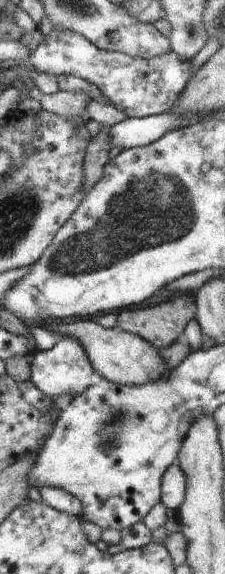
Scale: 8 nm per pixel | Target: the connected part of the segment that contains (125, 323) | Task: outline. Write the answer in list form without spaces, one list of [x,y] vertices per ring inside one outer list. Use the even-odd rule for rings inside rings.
[[[183,294],[154,309],[125,309],[117,313],[117,326],[123,331],[146,339],[154,348],[177,342],[196,312],[193,294]]]

